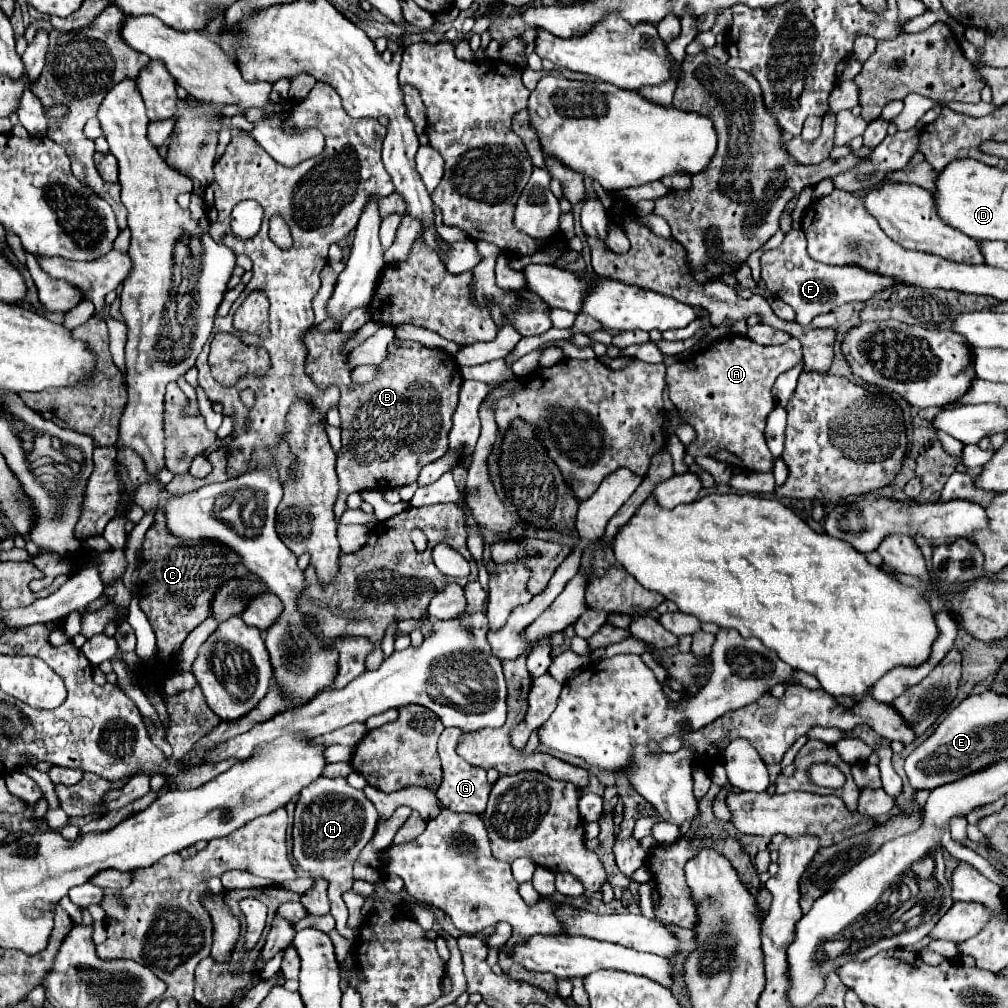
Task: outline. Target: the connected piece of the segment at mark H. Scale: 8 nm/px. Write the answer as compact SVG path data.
M318 777L300 793L296 803L294 859L304 871L310 871L330 883L330 915L336 919L336 931L348 941L354 941L354 931L348 929L348 907L342 901L342 893L352 887L352 865L362 847L366 847L366 843L374 837L376 825L378 813L372 801L364 795L364 791L350 787L342 777Z

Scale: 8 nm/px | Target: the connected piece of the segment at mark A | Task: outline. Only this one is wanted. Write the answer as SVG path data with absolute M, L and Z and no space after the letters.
M734 335L734 345L728 345L728 349L704 349L690 359L667 366L666 385L670 401L678 411L686 413L688 425L692 425L696 431L696 439L686 447L686 453L692 457L708 455L730 467L740 467L746 471L772 471L772 453L768 451L764 439L766 417L776 407L772 385L780 373L794 367L800 359L802 347L798 339L788 339L784 345L764 347L748 337Z

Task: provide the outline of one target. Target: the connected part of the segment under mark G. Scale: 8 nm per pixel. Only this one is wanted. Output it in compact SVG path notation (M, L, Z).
M444 729L444 733L440 735L438 741L438 755L442 761L442 769L444 769L444 781L440 785L440 789L436 791L438 801L442 803L444 809L450 811L466 811L466 813L482 813L486 809L486 801L490 795L490 783L486 781L486 771L480 767L472 767L470 763L466 763L458 753L456 753L456 745L458 739L464 733L460 729Z

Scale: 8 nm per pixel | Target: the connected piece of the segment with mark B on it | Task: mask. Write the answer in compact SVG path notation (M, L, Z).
M308 331L306 373L318 387L340 387L342 449L336 463L340 493L334 505L336 519L346 511L350 493L364 489L396 489L418 479L422 467L448 451L452 413L458 405L462 373L456 359L442 349L430 349L416 341L392 339L386 359L370 383L354 383L344 343L354 333Z

